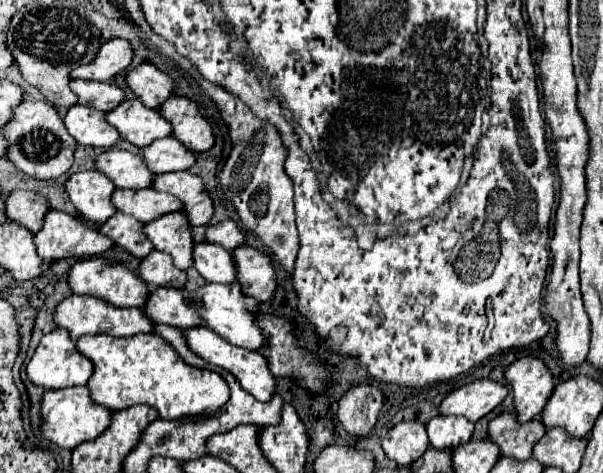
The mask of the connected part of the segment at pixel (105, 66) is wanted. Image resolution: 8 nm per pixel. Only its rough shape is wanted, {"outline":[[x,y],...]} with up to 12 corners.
{"outline":[[124,38],[100,46],[72,78],[112,80],[128,68],[132,46]]}

